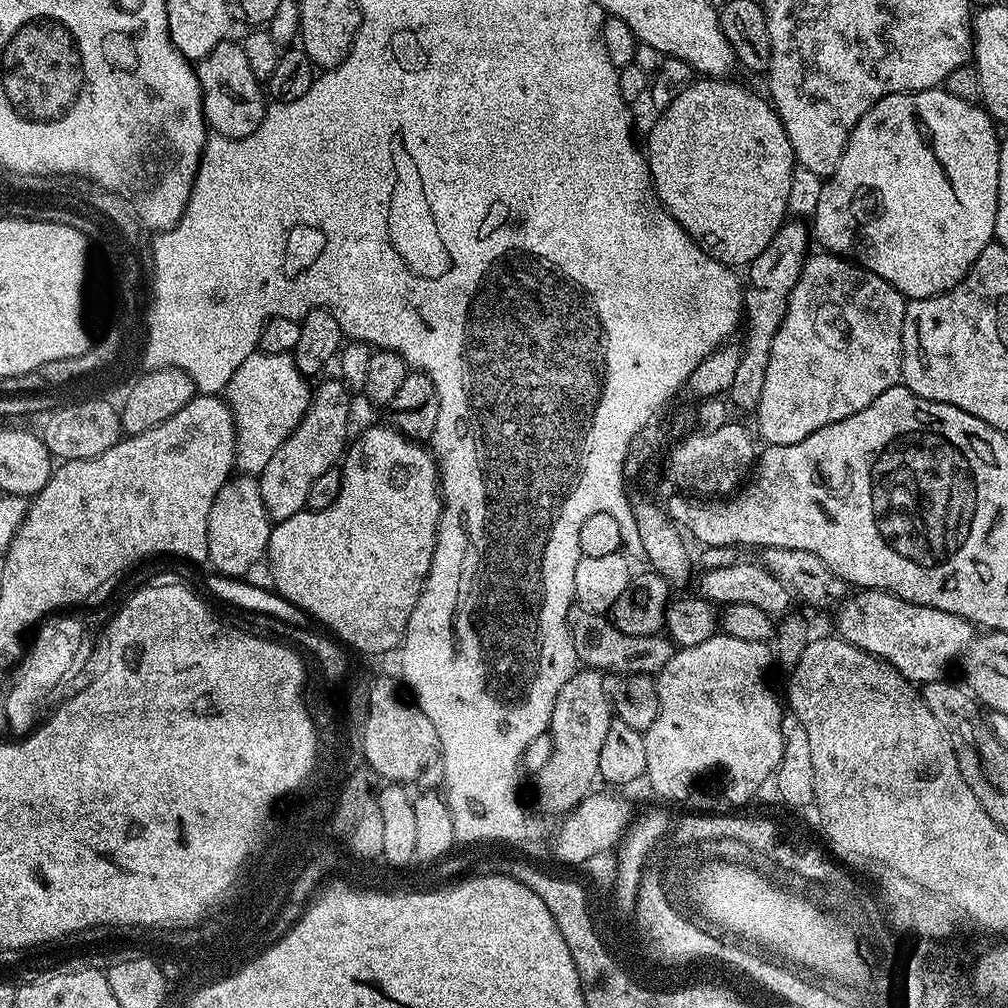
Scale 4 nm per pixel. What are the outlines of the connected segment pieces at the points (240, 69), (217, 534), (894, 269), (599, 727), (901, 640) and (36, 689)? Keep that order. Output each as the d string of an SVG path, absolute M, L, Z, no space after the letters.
M226 38L203 56L195 65L196 77L200 80L200 94L204 98L204 119L207 127L217 136L241 140L262 122L266 111L266 92L262 81L250 70L243 43Z
M236 474L218 490L214 498L214 506L210 506L208 519L208 558L207 563L213 564L215 571L221 576L244 578L253 571L255 563L265 559L268 550L268 539L272 533L274 522L268 516L266 506L262 502L262 490L259 479L252 474Z
M943 87L927 88L921 92L899 92L882 98L874 107L866 110L866 114L862 114L858 126L854 126L850 134L848 145L842 154L842 162L838 162L838 170L823 181L817 210L810 220L815 239L816 236L820 239L819 247L878 274L878 278L890 282L905 298L921 300L927 296L941 296L943 292L950 291L972 269L973 262L980 257L982 250L986 250L986 246L993 243L996 234L1000 140L995 130L997 131L992 117L983 107L962 102L962 98L954 98L954 94L950 94Z
M578 670L570 682L558 690L558 698L554 698L547 731L552 738L550 758L534 776L536 800L544 812L571 812L593 791L592 783L597 783L598 754L602 754L602 742L614 719L610 688L607 683L604 685L604 680L605 677L595 670Z
M878 588L856 590L839 605L836 612L836 628L840 639L866 650L871 656L885 660L899 672L917 685L926 686L932 680L939 680L945 675L951 660L959 661L967 653L974 639L974 625L960 616L943 612L930 606L898 598L893 592L882 592Z
M53 614L47 617L35 629L24 655L16 665L12 689L7 690L5 695L9 733L31 733L57 707L58 701L65 695L64 687L87 666L92 656L92 640L88 637L88 628L78 617L68 615L72 614Z

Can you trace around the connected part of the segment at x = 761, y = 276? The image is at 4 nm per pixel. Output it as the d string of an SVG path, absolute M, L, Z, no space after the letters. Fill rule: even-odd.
M789 219L774 234L774 238L770 242L770 246L766 246L766 250L762 254L758 254L758 258L747 265L748 284L743 289L744 307L743 315L748 320L748 338L745 344L742 344L740 353L740 361L738 362L738 370L734 370L734 382L730 389L731 403L737 404L740 408L748 408L755 410L760 405L762 398L762 386L766 383L766 366L770 362L770 350L774 346L774 334L778 334L778 330L782 326L782 322L786 318L786 310L790 302L790 294L794 290L794 286L798 282L798 278L804 269L804 262L810 255L808 249L808 236L810 240L810 228L807 223L801 222L799 219Z

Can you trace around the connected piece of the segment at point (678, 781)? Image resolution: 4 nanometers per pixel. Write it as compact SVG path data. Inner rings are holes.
M717 634L710 637L706 642L698 646L690 646L673 651L670 662L655 677L656 689L658 690L658 718L648 727L644 733L646 742L646 770L644 776L648 784L664 800L674 800L674 802L684 802L684 793L688 792L688 780L692 780L692 768L708 768L708 764L724 764L728 785L726 786L726 795L732 796L732 801L737 806L743 806L764 783L769 783L770 777L775 773L778 762L782 758L782 746L784 745L784 733L786 723L784 724L784 712L780 709L780 704L776 701L776 696L772 693L772 688L768 685L768 656L770 660L770 648L768 644L759 644L758 642L742 642L742 638L730 638L723 634Z

